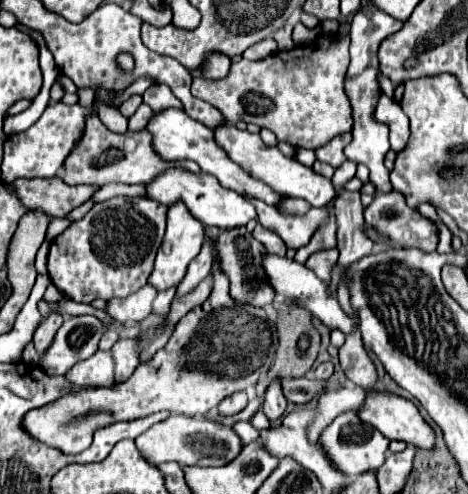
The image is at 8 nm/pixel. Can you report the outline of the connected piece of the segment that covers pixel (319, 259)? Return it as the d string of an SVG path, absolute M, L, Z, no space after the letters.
M324 249L320 253L312 253L304 265L312 269L322 281L330 281L330 267L334 265L336 259L338 259L338 249Z

